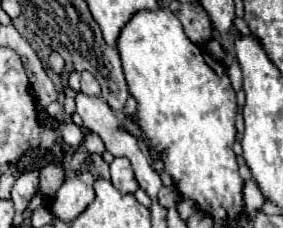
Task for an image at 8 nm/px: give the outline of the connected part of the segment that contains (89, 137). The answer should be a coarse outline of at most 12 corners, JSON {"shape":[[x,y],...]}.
{"shape":[[85,135],[83,145],[89,153],[105,151],[101,137]]}

